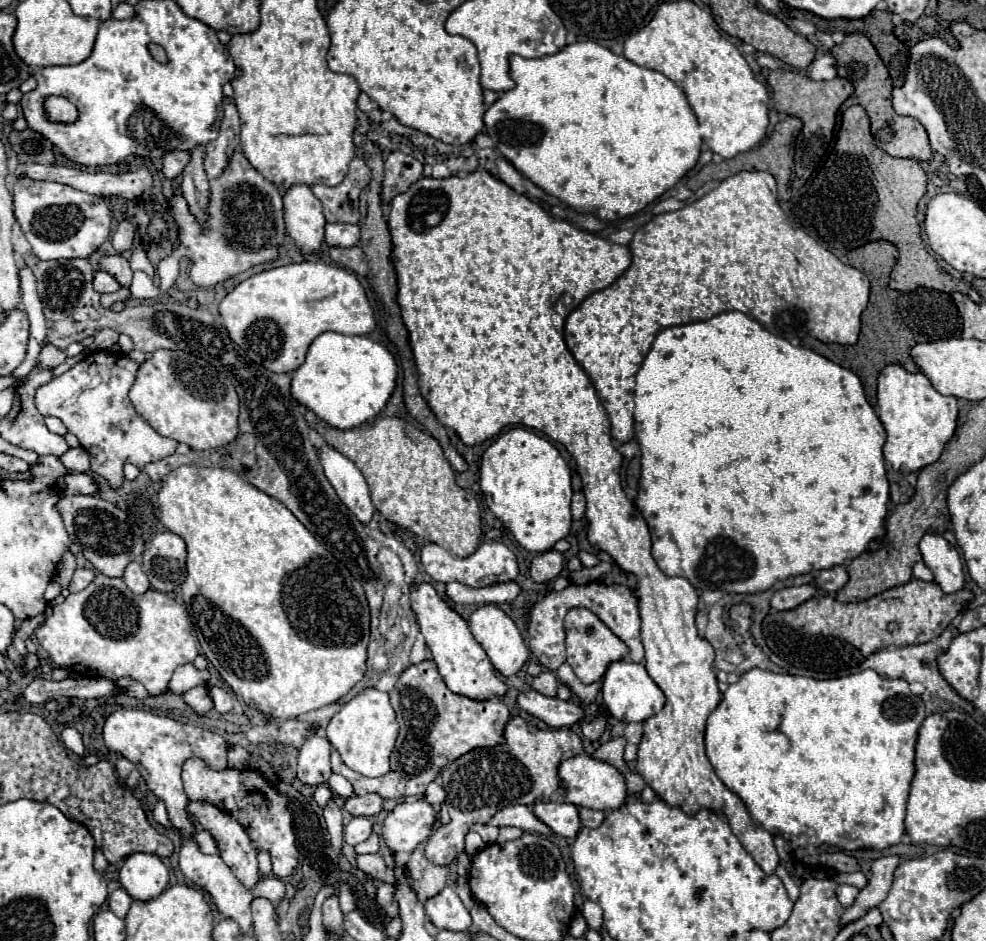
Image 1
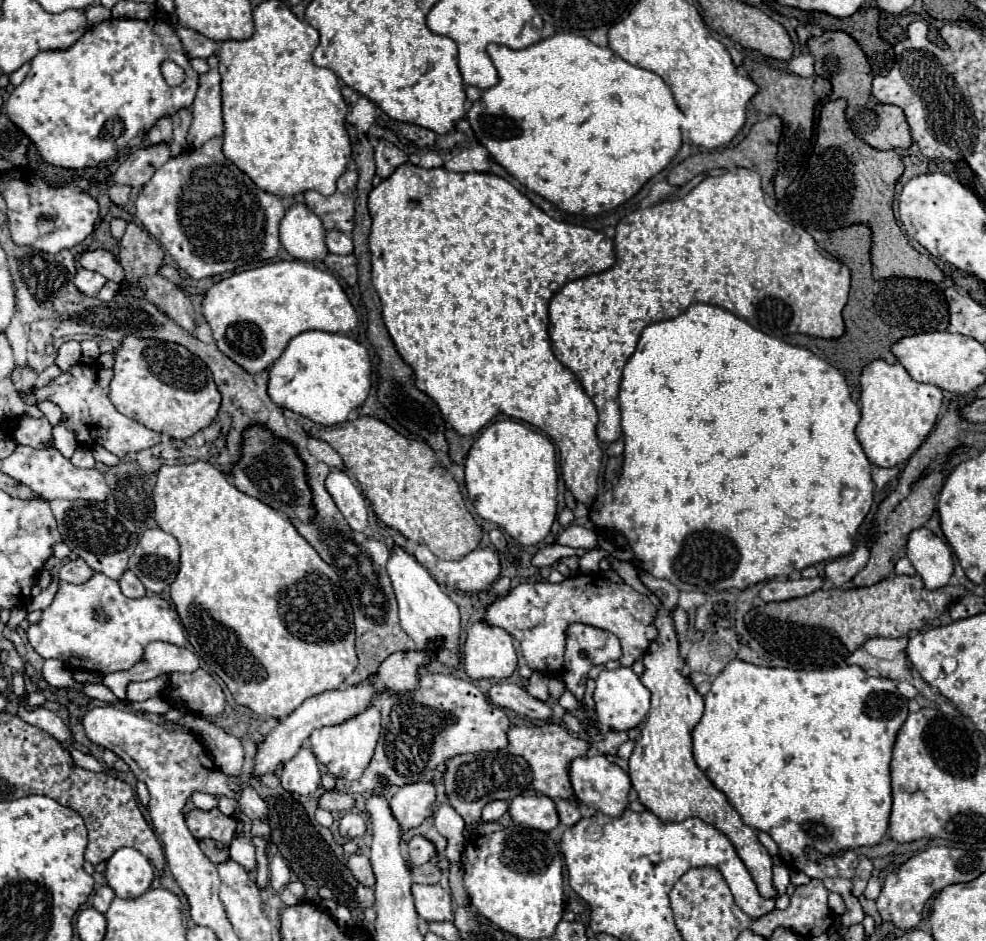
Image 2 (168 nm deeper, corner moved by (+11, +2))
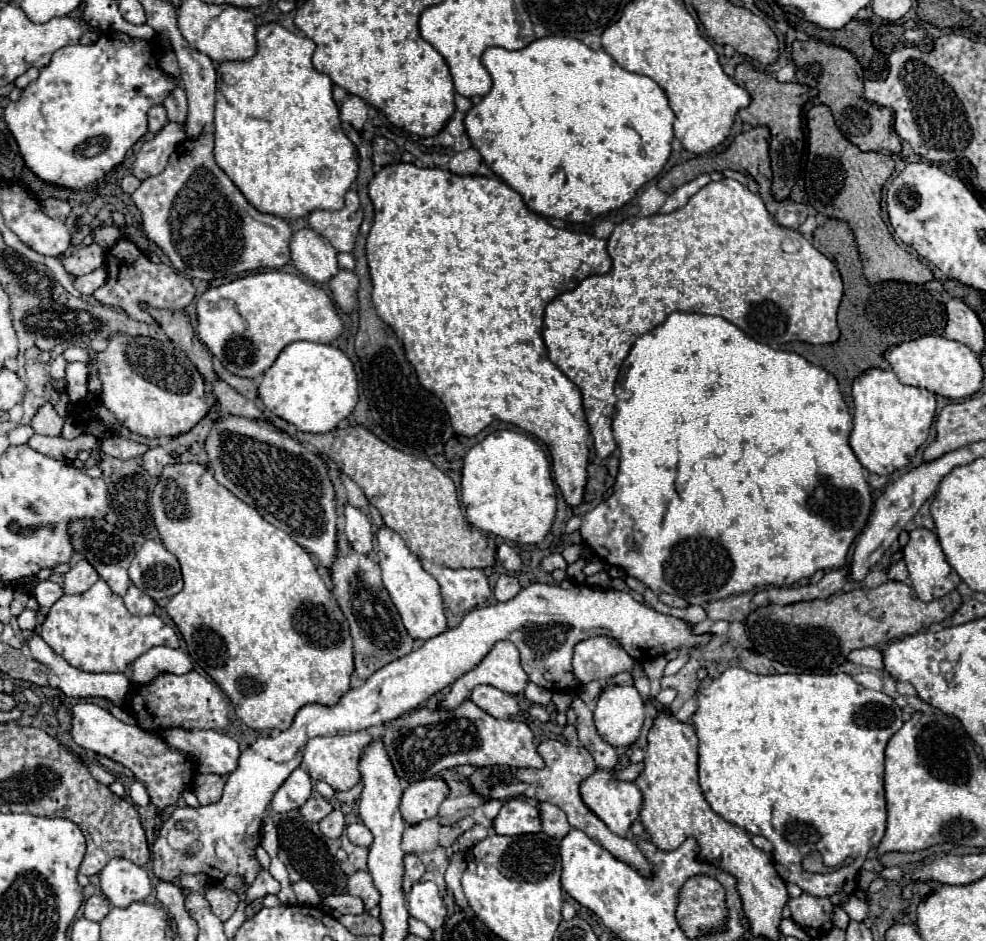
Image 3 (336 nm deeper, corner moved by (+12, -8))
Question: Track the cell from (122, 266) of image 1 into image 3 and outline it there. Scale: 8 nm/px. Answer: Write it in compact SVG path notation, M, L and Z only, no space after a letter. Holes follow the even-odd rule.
M92 243L88 247L82 247L74 255L62 259L62 265L66 267L68 273L72 273L74 277L80 277L80 275L88 275L88 273L100 269L104 263L104 255L106 253L100 249L100 245Z

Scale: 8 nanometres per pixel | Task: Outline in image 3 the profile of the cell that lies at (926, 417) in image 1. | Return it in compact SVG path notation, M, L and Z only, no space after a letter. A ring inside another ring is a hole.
M868 369L856 377L852 395L854 429L848 441L858 461L876 475L890 475L896 469L906 467L930 433L936 411L936 397L926 389L902 385L894 371L882 369Z

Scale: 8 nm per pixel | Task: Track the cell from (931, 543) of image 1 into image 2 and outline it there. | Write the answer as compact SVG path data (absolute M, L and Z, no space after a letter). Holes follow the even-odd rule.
M927 527L909 533L907 559L921 575L927 589L947 585L953 575L953 555L949 545Z

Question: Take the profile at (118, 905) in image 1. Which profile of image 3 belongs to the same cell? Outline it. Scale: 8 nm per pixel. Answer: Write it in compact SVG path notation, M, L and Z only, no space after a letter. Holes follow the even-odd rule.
M92 895L84 903L84 917L90 921L102 921L110 911L110 903L102 895Z

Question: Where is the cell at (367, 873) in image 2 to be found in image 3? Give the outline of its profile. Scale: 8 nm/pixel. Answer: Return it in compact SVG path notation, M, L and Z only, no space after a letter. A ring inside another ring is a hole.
M356 871L350 879L348 879L348 893L356 895L364 901L366 911L370 911L372 907L376 907L380 903L380 893L376 891L372 877L368 871Z

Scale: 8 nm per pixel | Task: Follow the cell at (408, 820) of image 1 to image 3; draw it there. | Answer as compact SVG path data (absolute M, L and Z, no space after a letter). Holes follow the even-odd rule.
M424 779L412 783L400 799L402 819L410 825L422 823L424 819L432 819L438 813L440 803L448 795L448 785L442 779Z

